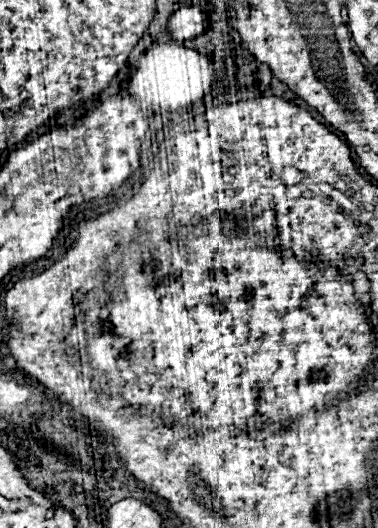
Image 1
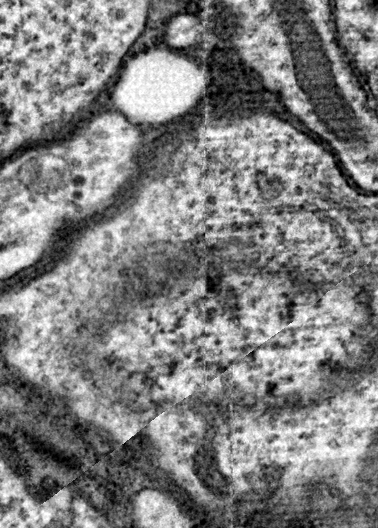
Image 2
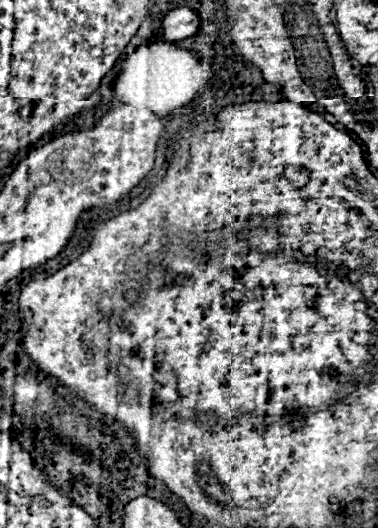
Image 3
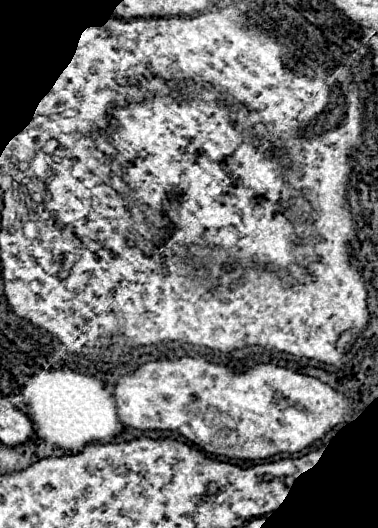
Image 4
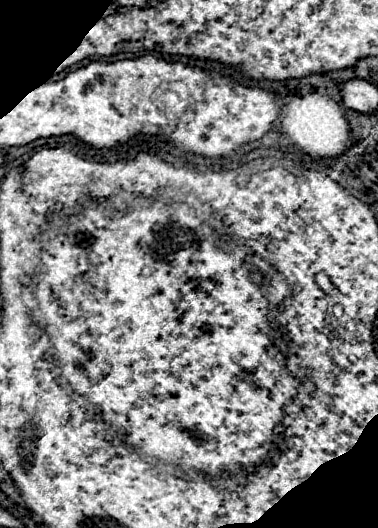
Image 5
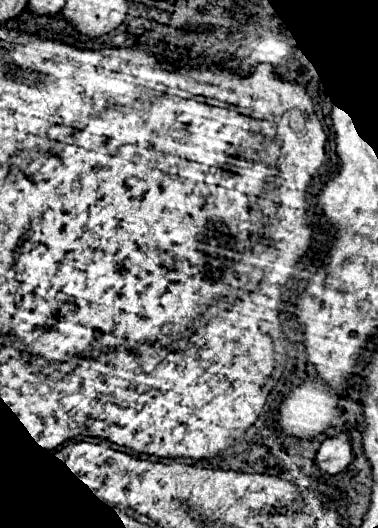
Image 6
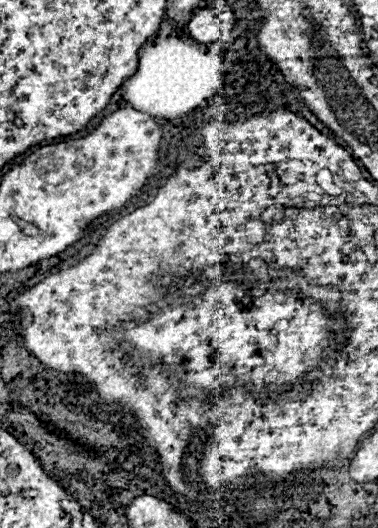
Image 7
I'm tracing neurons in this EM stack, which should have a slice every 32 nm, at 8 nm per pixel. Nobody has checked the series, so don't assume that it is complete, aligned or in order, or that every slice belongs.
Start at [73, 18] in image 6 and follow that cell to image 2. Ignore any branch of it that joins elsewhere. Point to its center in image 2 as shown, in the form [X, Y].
[161, 518]

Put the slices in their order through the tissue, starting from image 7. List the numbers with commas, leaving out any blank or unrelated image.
7, 4, 2, 3, 1, 5, 6

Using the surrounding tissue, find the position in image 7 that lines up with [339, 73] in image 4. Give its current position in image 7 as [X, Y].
[215, 505]

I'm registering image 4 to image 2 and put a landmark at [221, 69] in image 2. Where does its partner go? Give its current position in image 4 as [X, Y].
[14, 377]

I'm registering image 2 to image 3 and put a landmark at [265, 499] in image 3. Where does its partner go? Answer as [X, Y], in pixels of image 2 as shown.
[267, 492]

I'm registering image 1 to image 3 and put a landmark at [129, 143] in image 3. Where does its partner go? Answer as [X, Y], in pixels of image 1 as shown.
[117, 144]

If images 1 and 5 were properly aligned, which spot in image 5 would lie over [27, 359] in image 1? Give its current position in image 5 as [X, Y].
[10, 208]

